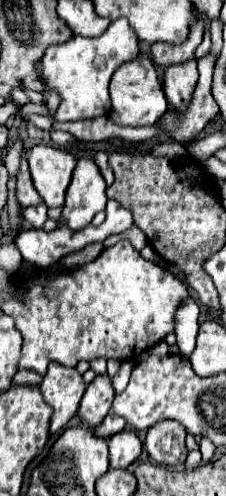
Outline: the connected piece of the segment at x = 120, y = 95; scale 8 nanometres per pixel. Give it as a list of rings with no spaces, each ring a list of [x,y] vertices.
[[[138,55],[136,59],[120,65],[116,73],[112,75],[110,81],[110,113],[108,117],[116,125],[130,125],[130,127],[140,127],[140,125],[154,125],[168,109],[168,101],[162,91],[162,83],[156,71],[156,65],[152,63],[150,57]]]

